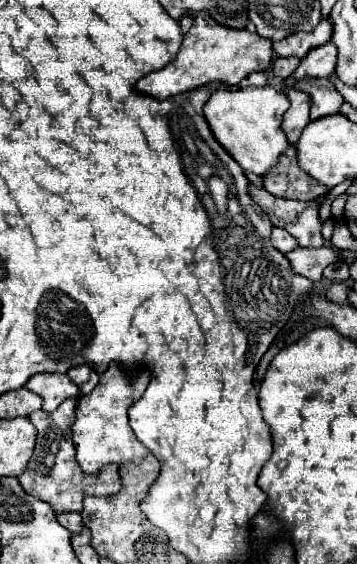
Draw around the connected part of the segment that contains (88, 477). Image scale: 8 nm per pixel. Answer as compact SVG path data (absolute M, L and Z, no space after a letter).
M68 398L54 412L36 410L28 416L38 430L38 438L36 438L36 448L28 462L28 468L18 476L18 482L22 484L26 494L48 502L56 514L80 512L82 500L86 496L112 496L112 494L118 494L118 490L122 488L118 466L106 466L102 474L86 474L80 470L74 458L72 430L70 430L76 418L76 404L78 404L78 398Z

